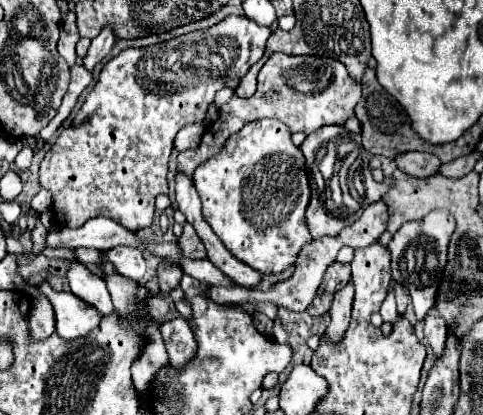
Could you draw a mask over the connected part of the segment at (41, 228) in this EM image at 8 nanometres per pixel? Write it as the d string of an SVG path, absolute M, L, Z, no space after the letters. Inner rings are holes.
M36 212L36 225L34 232L31 232L33 247L31 253L34 255L41 254L45 249L45 241L48 234L47 228L40 220L41 213Z

